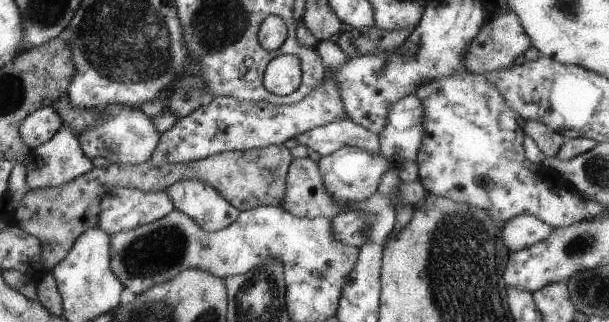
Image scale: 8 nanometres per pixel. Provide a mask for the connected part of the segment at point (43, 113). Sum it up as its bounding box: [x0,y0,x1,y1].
[19,105,62,150]

